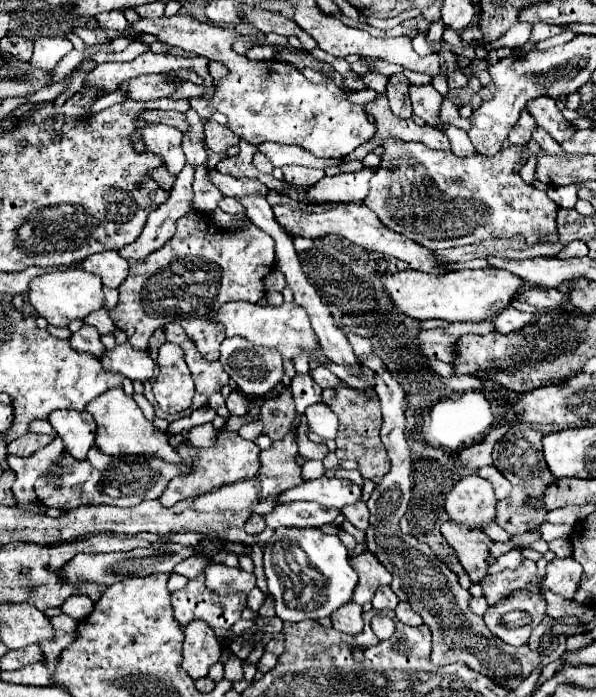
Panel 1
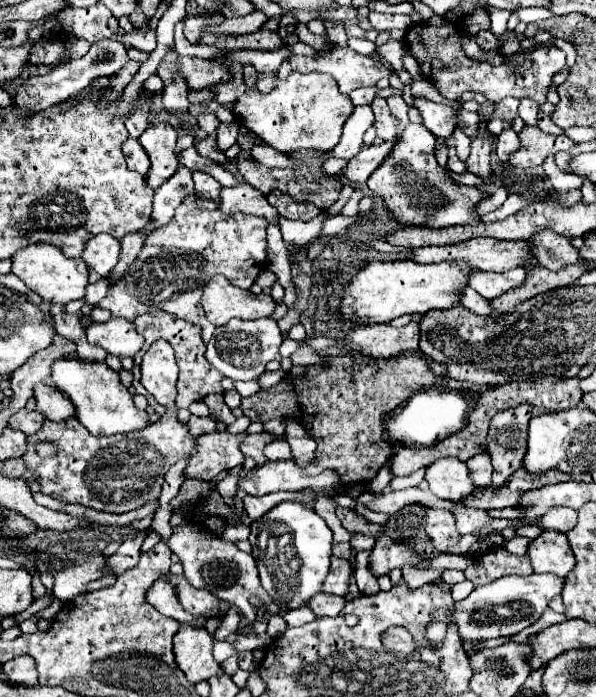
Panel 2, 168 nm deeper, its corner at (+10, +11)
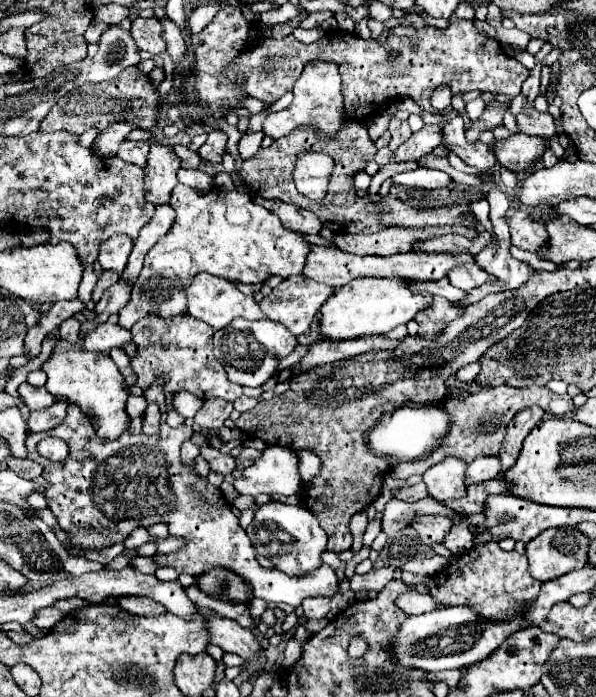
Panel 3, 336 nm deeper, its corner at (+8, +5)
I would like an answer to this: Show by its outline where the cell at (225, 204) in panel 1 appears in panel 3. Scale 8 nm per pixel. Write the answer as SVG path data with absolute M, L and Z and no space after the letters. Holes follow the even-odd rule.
M180 168L178 170L178 182L186 184L186 186L198 190L198 192L212 190L212 176L208 176L202 170L184 170L184 168Z

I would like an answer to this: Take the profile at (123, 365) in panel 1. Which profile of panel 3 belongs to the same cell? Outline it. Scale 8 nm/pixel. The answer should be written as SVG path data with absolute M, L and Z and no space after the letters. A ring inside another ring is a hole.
M98 324L92 332L88 332L82 340L82 348L87 351L107 352L115 346L122 346L132 339L130 330L118 324Z

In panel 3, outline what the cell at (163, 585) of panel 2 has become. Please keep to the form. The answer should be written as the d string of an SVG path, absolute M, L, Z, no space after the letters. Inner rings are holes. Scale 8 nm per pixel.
M124 596L118 600L118 606L136 616L160 616L164 614L162 604L144 596Z

